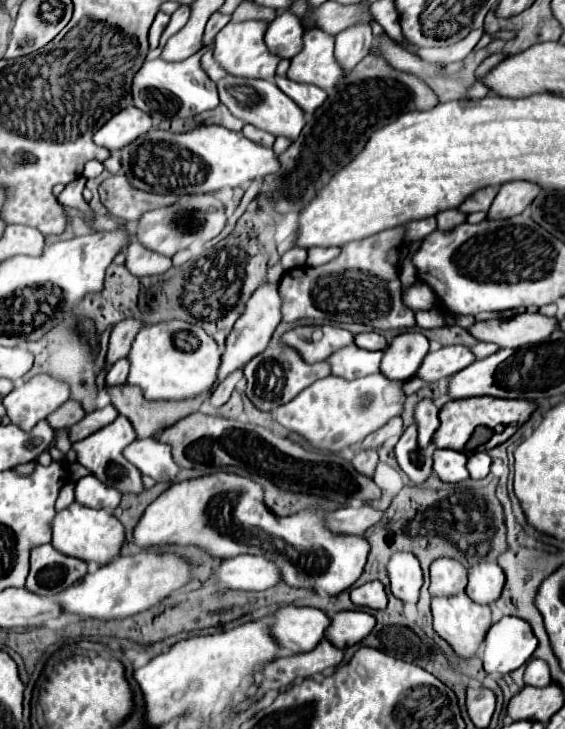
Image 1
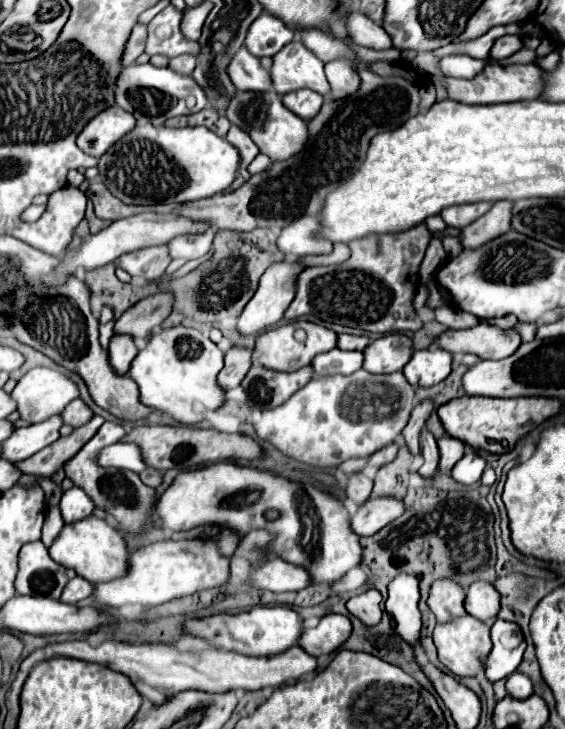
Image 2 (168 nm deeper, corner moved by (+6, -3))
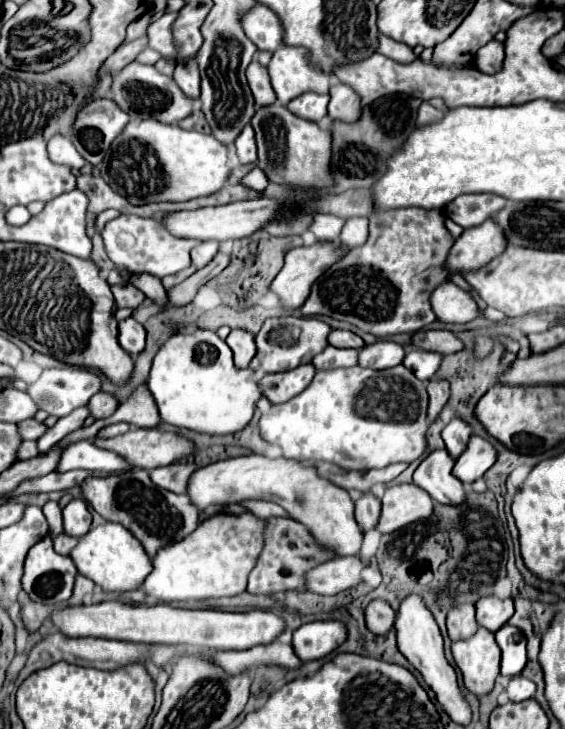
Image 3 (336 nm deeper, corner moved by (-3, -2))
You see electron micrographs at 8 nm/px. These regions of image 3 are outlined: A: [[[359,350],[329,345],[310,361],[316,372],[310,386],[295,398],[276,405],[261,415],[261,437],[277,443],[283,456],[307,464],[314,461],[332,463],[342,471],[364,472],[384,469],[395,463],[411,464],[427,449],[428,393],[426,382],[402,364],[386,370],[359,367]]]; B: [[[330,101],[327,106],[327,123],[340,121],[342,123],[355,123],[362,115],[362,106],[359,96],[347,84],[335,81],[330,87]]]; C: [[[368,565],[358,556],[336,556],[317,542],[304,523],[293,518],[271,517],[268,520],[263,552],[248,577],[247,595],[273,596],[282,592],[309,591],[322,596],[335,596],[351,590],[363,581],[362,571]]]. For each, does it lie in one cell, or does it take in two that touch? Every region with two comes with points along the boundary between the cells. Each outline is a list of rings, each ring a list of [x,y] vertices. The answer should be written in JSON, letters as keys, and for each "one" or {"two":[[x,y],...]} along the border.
{"A":{"two":[[357,365],[336,367],[316,370]]},"B":"one","C":{"two":[[336,558],[314,566],[306,574],[306,589]]}}

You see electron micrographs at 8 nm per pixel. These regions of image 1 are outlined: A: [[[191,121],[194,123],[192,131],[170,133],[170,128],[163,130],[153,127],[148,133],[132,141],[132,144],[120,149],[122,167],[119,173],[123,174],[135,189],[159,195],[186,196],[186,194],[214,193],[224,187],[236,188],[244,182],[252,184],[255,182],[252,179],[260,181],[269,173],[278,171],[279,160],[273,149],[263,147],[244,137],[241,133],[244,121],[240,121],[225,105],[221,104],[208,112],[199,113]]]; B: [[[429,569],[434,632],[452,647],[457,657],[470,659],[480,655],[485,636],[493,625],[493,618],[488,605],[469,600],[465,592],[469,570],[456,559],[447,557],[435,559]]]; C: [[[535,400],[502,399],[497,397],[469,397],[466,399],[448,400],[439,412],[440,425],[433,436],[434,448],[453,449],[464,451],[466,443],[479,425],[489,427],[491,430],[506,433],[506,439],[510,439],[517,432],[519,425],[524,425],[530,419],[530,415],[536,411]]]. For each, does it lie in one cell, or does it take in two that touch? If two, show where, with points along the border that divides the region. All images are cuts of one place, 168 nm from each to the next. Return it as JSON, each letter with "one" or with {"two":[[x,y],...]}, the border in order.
{"A":{"two":[[194,125],[201,123],[219,124],[240,132]]},"B":{"two":[[464,591],[461,590],[450,596],[432,597]]},"C":"one"}

